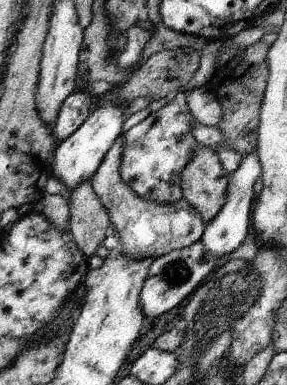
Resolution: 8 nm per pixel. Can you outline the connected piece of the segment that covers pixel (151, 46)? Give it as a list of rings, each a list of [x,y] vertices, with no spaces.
[[[162,22],[156,25],[157,28],[155,32],[149,41],[145,43],[145,47],[143,47],[143,53],[141,53],[141,60],[143,61],[150,58],[153,54],[175,48],[188,47],[201,52],[207,42],[203,37],[189,35],[189,33],[179,33],[179,31],[169,29],[169,27],[165,26]]]

